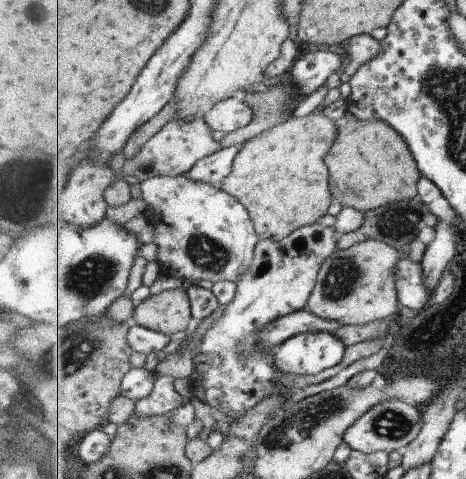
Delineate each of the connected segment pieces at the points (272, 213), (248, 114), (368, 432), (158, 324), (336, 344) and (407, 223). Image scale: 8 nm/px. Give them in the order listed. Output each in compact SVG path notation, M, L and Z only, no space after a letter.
M313 111L301 118L292 116L287 122L265 130L243 145L233 162L233 172L219 186L228 194L235 196L247 208L259 238L281 242L295 233L295 230L313 225L327 214L333 202L333 194L329 190L330 170L325 164L325 156L337 134L337 121Z
M244 96L227 98L217 102L203 118L213 131L233 132L253 122L253 108L244 101Z
M389 400L381 402L379 406L371 408L367 414L363 414L343 436L343 441L351 450L359 450L363 453L379 453L380 451L391 454L395 451L403 451L417 439L423 429L423 416L420 409L403 402L403 400Z
M181 288L151 294L140 305L135 305L132 321L168 336L190 331L195 322L190 295Z
M332 333L299 334L278 347L275 366L285 374L319 374L325 368L339 364L346 347L347 344Z
M417 196L413 200L391 203L367 212L363 226L355 232L343 235L340 238L338 247L340 249L349 249L351 246L367 240L385 241L387 244L395 246L395 248L401 248L401 246L409 247L411 242L417 240L421 230L425 230L427 226L435 227L437 224L437 216L429 210L429 204L425 204L421 200L421 196Z

